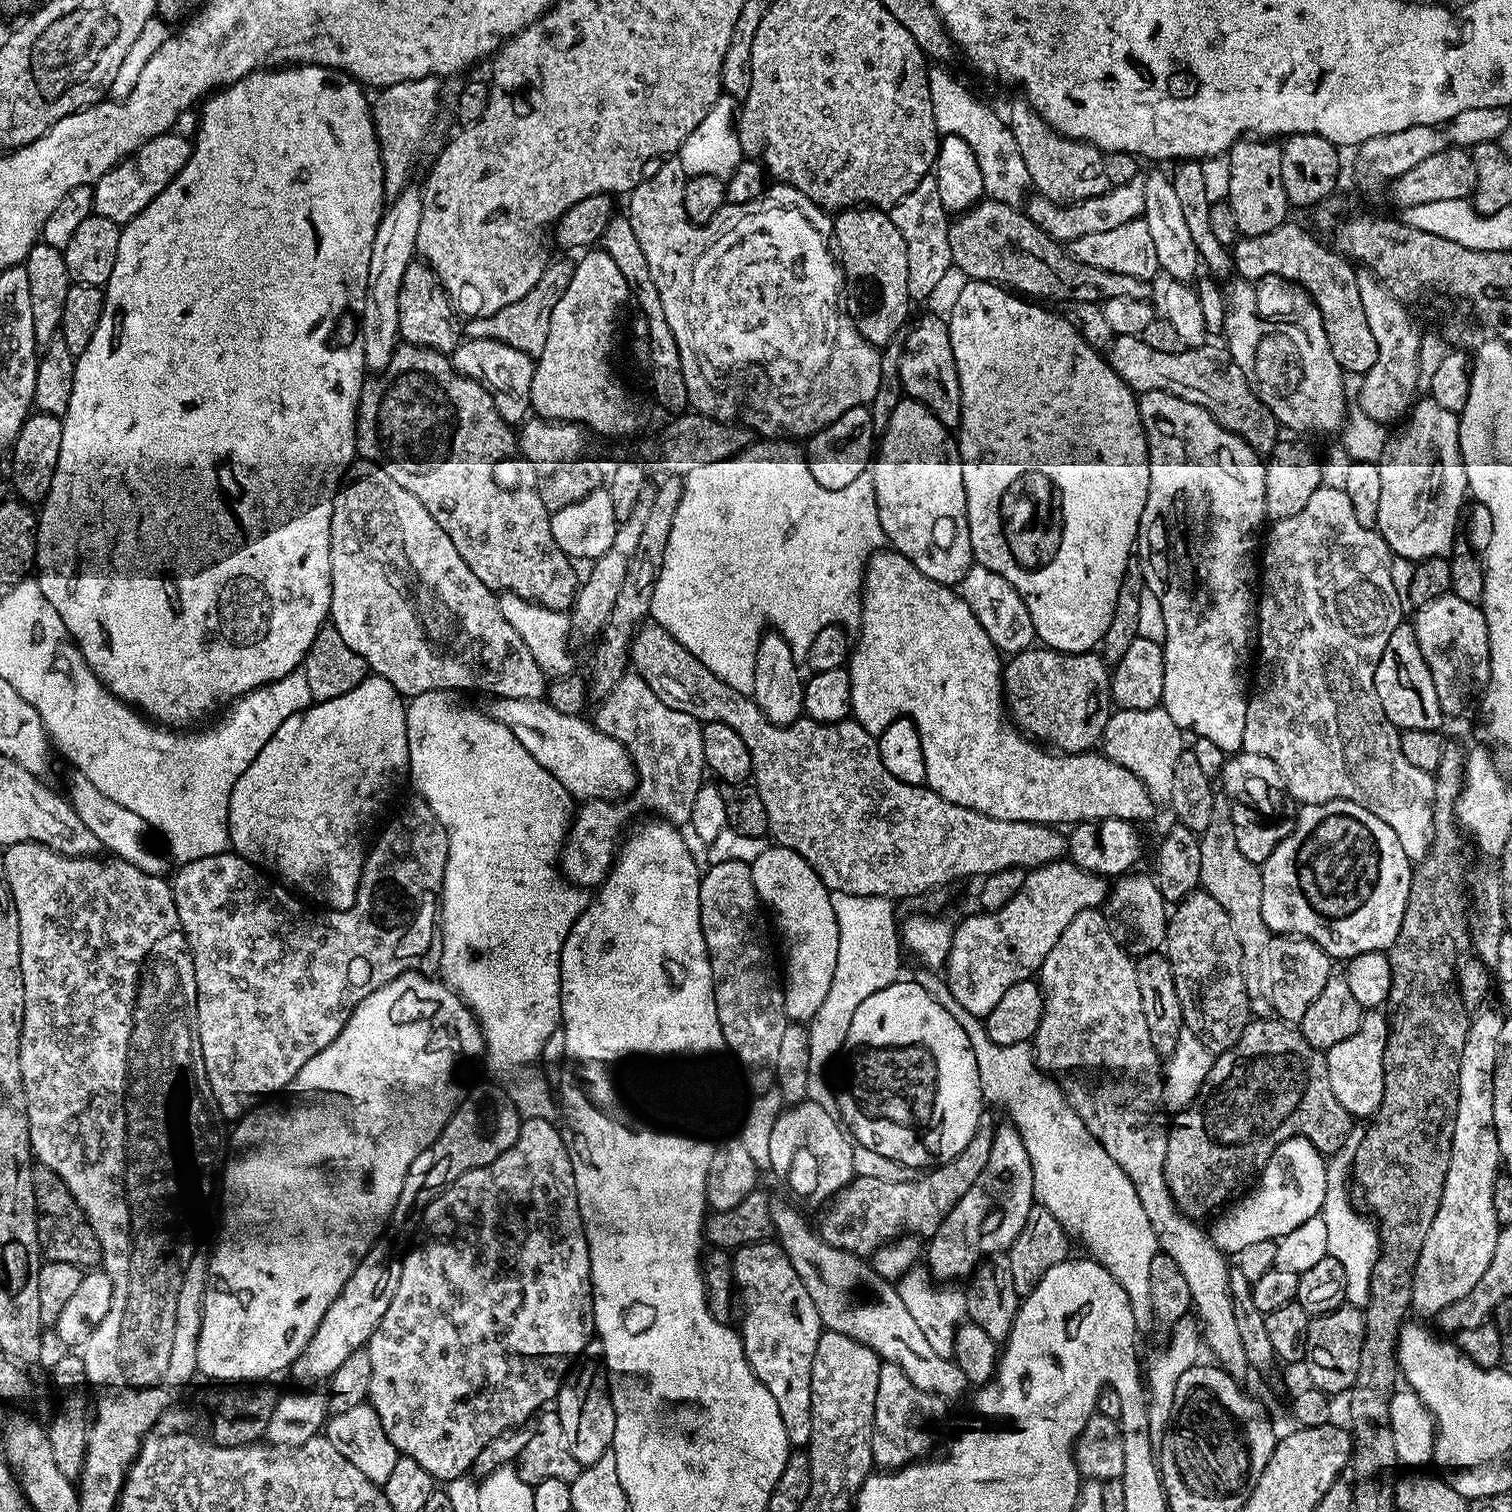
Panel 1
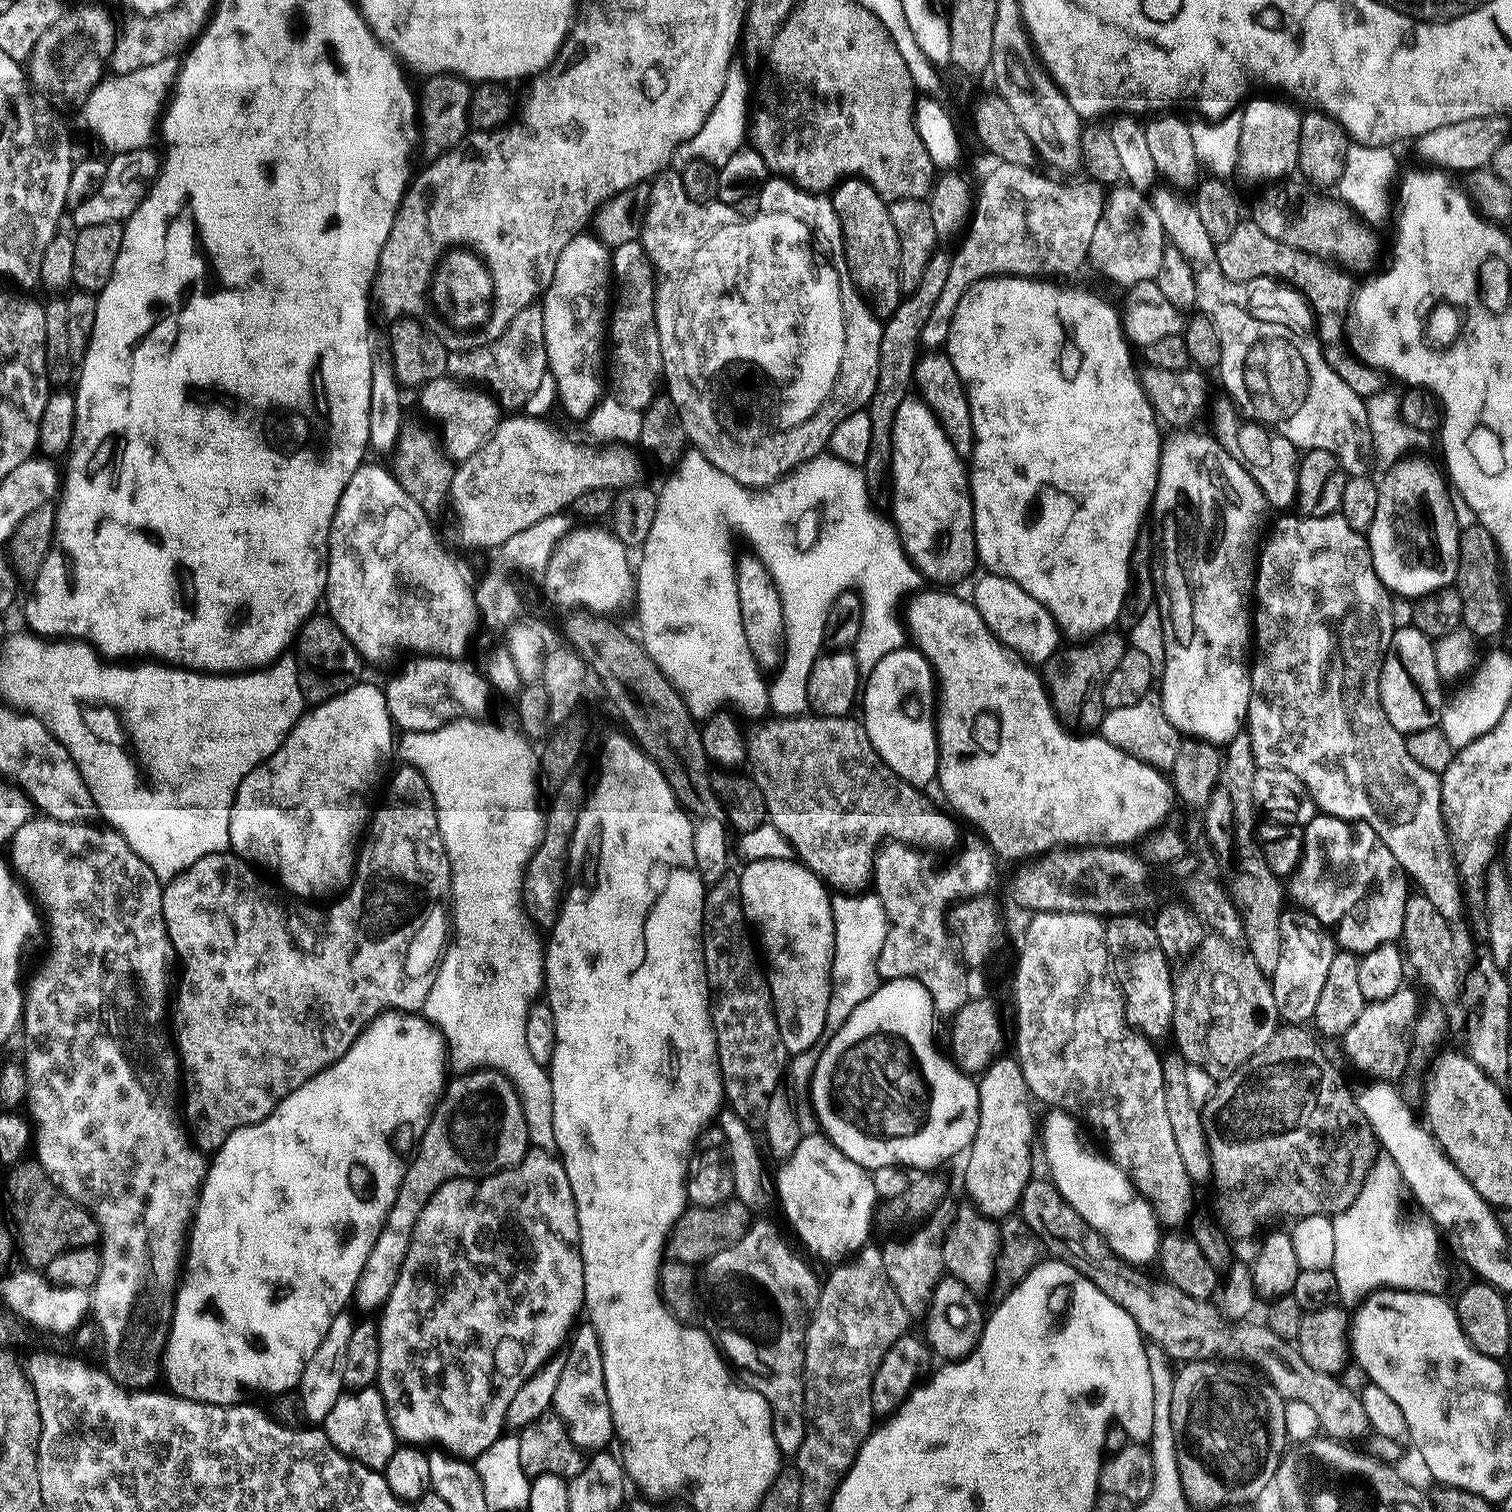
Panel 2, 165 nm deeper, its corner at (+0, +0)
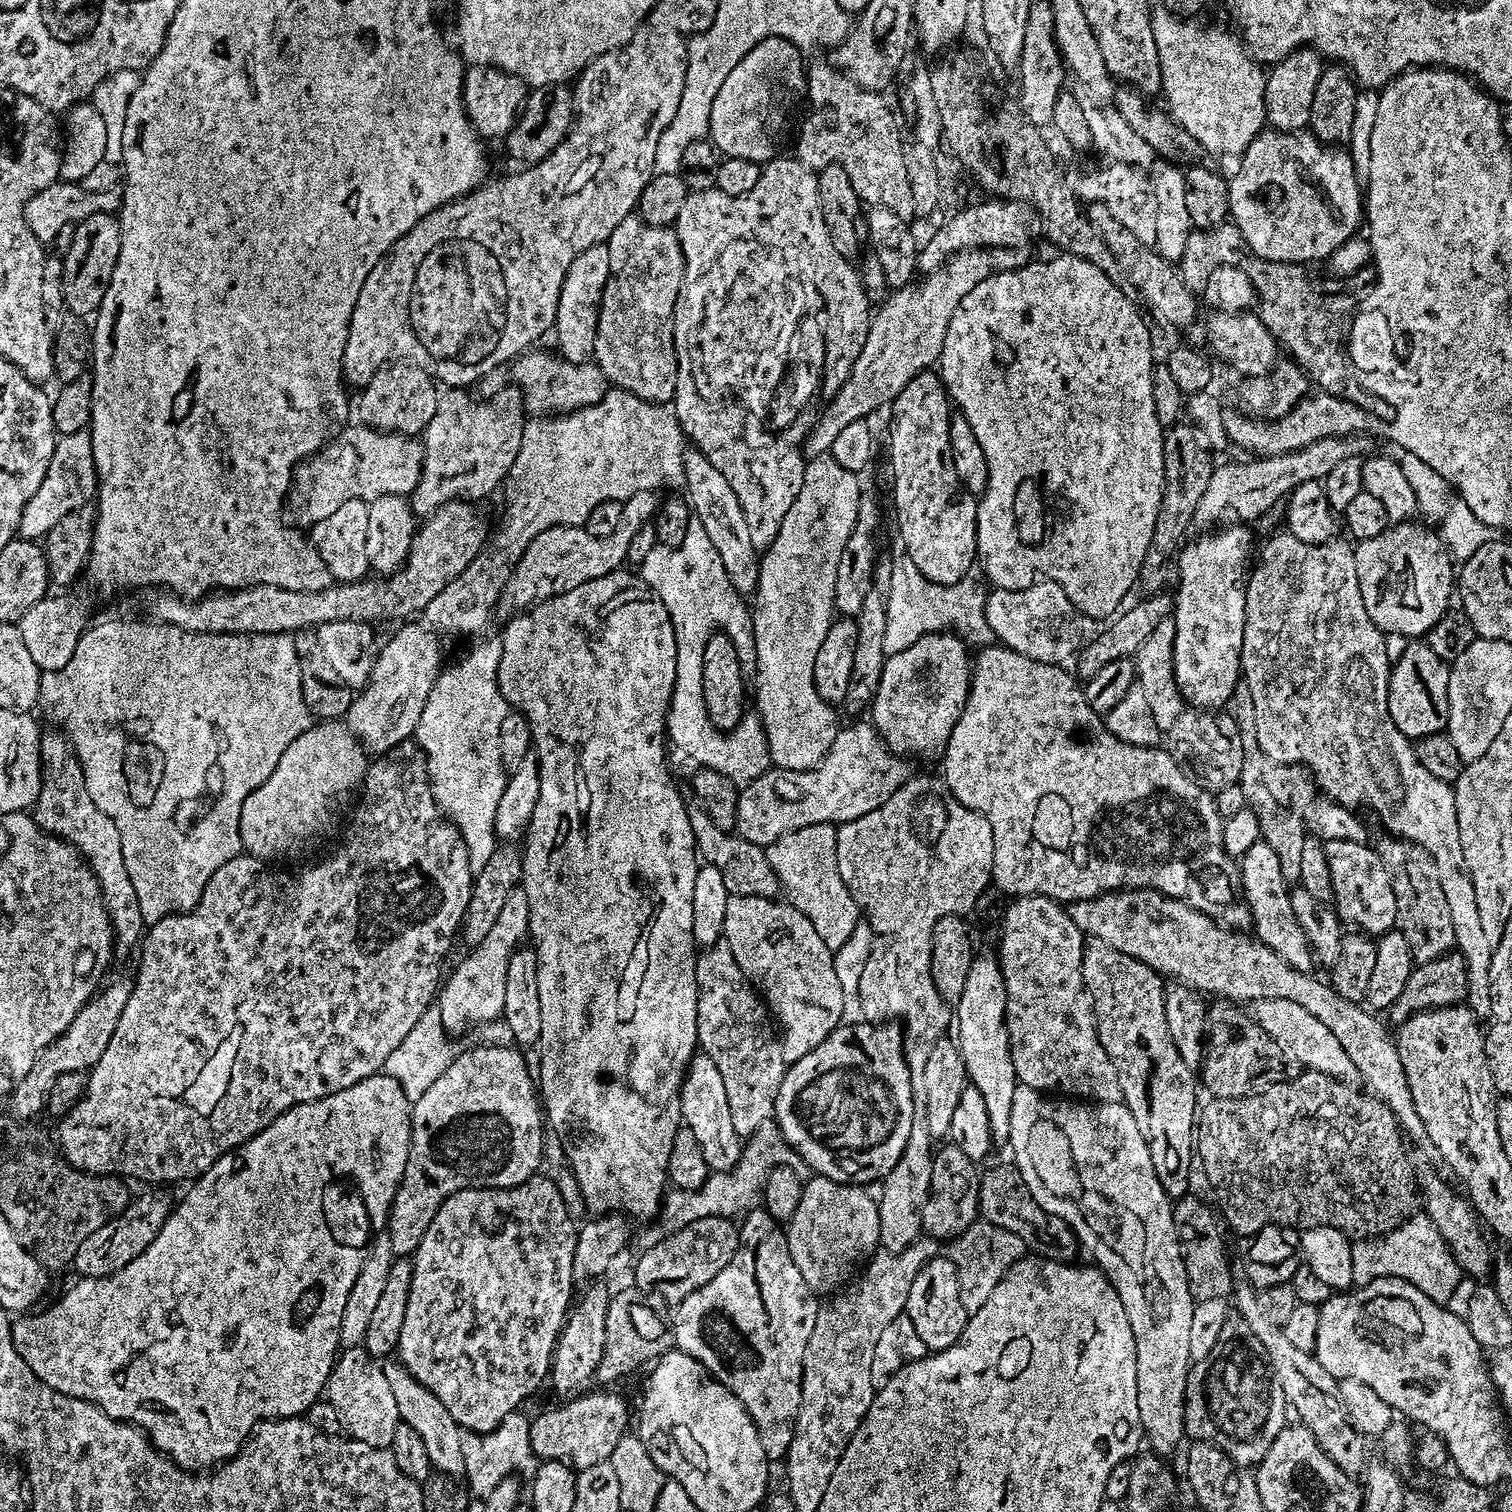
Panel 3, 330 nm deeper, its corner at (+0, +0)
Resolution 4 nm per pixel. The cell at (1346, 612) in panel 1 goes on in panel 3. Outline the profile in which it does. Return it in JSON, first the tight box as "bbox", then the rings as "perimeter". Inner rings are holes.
{"bbox":[1240,530,1494,1018],"perimeter":[[[1281,530],[1277,536],[1272,536],[1264,544],[1264,549],[1260,552],[1260,561],[1255,561],[1254,567],[1248,573],[1248,589],[1246,590],[1246,618],[1244,619],[1244,633],[1242,634],[1242,654],[1240,655],[1240,666],[1242,669],[1242,680],[1248,689],[1250,698],[1254,702],[1254,730],[1258,730],[1258,746],[1264,755],[1272,761],[1273,764],[1293,765],[1299,766],[1301,769],[1306,770],[1307,774],[1314,781],[1315,787],[1327,799],[1334,800],[1344,808],[1351,808],[1353,810],[1359,809],[1359,804],[1365,804],[1374,815],[1380,819],[1380,824],[1384,827],[1385,833],[1391,834],[1402,840],[1409,840],[1411,844],[1422,846],[1434,858],[1434,862],[1438,866],[1438,878],[1442,882],[1442,890],[1446,890],[1446,903],[1450,905],[1450,918],[1454,922],[1454,938],[1456,939],[1455,951],[1460,953],[1464,959],[1466,966],[1466,974],[1468,975],[1468,994],[1466,997],[1467,1007],[1471,1008],[1473,1016],[1477,1018],[1487,1018],[1492,1014],[1492,983],[1490,982],[1490,962],[1492,961],[1492,949],[1494,945],[1487,941],[1486,933],[1483,930],[1480,919],[1478,919],[1478,901],[1474,899],[1474,886],[1470,882],[1468,872],[1464,869],[1464,859],[1462,858],[1462,842],[1458,838],[1458,822],[1456,821],[1456,794],[1453,785],[1442,782],[1441,780],[1433,780],[1432,776],[1426,769],[1423,768],[1422,762],[1418,762],[1416,757],[1416,749],[1413,741],[1409,737],[1402,734],[1402,730],[1398,730],[1398,726],[1394,726],[1394,718],[1390,718],[1390,710],[1388,709],[1388,673],[1390,671],[1390,656],[1388,660],[1388,644],[1386,641],[1385,633],[1380,631],[1378,626],[1374,626],[1374,622],[1370,618],[1370,614],[1366,614],[1366,606],[1362,602],[1362,590],[1358,586],[1358,566],[1356,565],[1356,554],[1353,545],[1347,539],[1335,538],[1326,541],[1324,544],[1307,544],[1306,542],[1299,541],[1294,534],[1287,530]]]}

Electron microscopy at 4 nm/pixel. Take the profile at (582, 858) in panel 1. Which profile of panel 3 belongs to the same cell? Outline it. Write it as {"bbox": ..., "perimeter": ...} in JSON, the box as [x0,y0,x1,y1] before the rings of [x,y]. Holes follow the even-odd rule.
{"bbox":[438,886,527,1034],"perimeter":[[[517,886],[506,898],[494,927],[482,942],[471,949],[472,952],[452,972],[452,977],[445,979],[442,991],[438,996],[438,1011],[440,1021],[444,1023],[449,1033],[455,1034],[471,1024],[477,1026],[492,1022],[503,1013],[506,1002],[506,978],[512,957],[518,951],[518,904],[525,903],[527,896],[523,887]]]}

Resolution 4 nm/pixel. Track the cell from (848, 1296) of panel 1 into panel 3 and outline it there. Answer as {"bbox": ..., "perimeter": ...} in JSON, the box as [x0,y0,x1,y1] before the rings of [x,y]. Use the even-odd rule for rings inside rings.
{"bbox":[680,1051,742,1172],"perimeter":[[[697,1051],[688,1063],[684,1084],[680,1088],[680,1114],[683,1123],[700,1143],[702,1154],[709,1169],[715,1172],[729,1172],[739,1162],[742,1137],[734,1130],[734,1118],[730,1118],[730,1102],[726,1100],[726,1086],[718,1066],[705,1052]]]}

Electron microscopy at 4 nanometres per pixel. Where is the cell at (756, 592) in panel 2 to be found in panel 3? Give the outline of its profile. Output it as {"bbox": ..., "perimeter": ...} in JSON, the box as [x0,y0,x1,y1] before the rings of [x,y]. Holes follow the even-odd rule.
{"bbox":[682,446,762,597],"perimeter":[[[694,446],[689,447],[682,456],[683,480],[688,487],[687,502],[694,509],[695,519],[702,522],[702,530],[706,530],[714,550],[718,550],[724,573],[728,575],[741,597],[752,596],[760,581],[762,560],[754,542],[750,542],[750,526],[746,526],[746,514],[742,514],[742,506],[738,506],[738,494],[730,490],[730,482],[722,478],[722,473],[714,470],[714,462],[710,462],[710,458],[706,458],[706,454],[702,454]]]}

